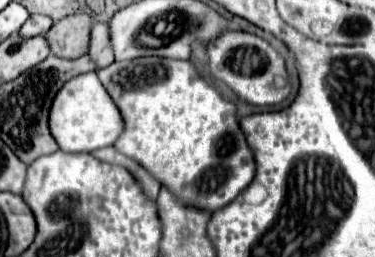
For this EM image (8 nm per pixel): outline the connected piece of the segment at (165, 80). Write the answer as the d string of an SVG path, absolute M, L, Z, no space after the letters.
M139 57L131 61L115 61L97 71L101 83L109 91L125 119L125 131L115 141L115 147L141 163L161 185L169 187L181 201L207 207L215 211L231 203L255 177L255 157L247 139L239 127L239 111L233 101L221 97L213 85L209 85L191 61L177 61L165 57Z

